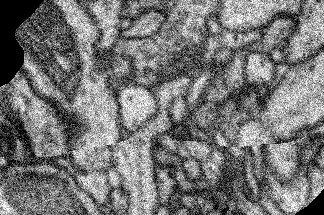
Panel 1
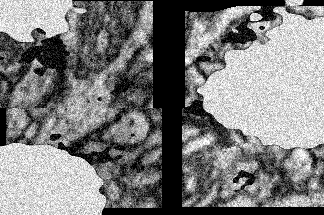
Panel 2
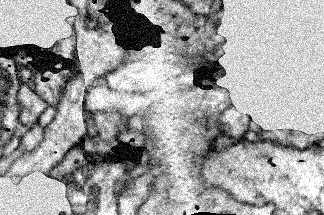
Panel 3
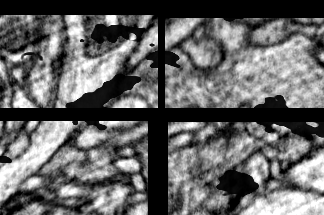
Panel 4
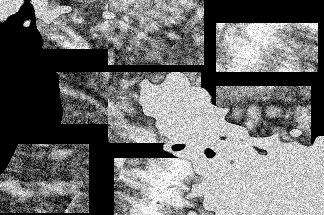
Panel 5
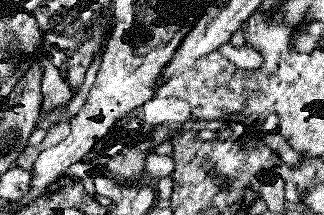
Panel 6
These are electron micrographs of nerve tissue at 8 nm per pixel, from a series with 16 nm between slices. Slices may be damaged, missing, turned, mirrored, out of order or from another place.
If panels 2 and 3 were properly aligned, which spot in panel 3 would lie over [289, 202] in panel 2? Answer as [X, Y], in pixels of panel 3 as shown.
[227, 154]

